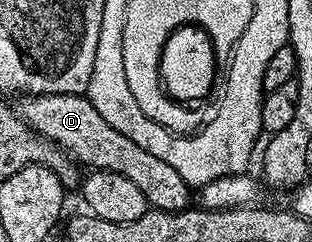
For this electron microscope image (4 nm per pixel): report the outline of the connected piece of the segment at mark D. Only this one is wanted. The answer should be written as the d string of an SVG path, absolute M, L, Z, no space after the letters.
M46 94L45 96L19 97L18 111L30 127L46 139L53 140L57 146L63 148L77 165L88 170L113 172L122 174L122 178L130 178L142 194L146 194L149 205L157 212L180 212L189 207L188 192L190 185L170 166L157 158L155 154L146 154L142 146L137 146L126 134L114 130L98 110L88 101L87 95L81 94Z

